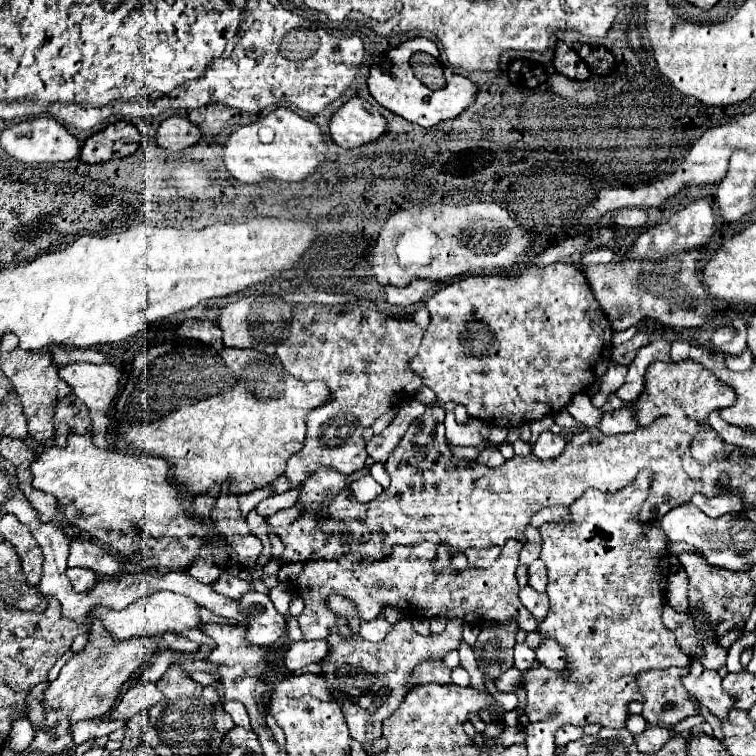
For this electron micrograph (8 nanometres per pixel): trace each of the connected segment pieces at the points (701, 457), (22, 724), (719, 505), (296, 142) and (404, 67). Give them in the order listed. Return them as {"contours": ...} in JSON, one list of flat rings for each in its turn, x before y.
{"contours":[[[709,421,699,423,699,435,695,436,691,443,691,453,701,465,707,465,727,453,725,441,717,431,711,429]],[[21,717,19,721,15,721,13,723,15,727,11,727,11,735,9,735,9,747,13,749,13,751,17,751,17,753,21,753,21,751,25,751,27,747,29,747,29,743,33,741,33,735,35,735,35,731,33,731,33,727,31,727,31,723,29,723,29,719,25,717]],[[723,473,719,479,719,487,725,492,719,492,713,497,705,497,705,495,693,495,691,503,699,505,699,509,709,515,709,517,723,517,725,513,737,515,745,509,743,503,743,495,732,492,729,486,729,478]],[[275,109,253,125,239,127,225,143,225,167,241,183,261,183,267,179,303,181,327,159,327,145,321,129,293,113,291,109]],[[417,37,417,39,411,39,411,41,405,41,403,45,395,47,395,49,389,49,385,53,385,59,389,61,391,69,389,71,383,71,379,65,377,67,371,67,371,75,369,75,369,91,371,95,375,97,375,101,393,111,395,115,411,121,411,123,417,123,421,127,435,127,437,123,441,121,447,121,447,119,455,119,459,117,465,109,469,109,473,103,475,103,475,95,479,91,479,87,469,81,467,77,463,75,455,75,451,71,445,71,445,77,447,77,447,85,443,89,429,89,425,87,411,71,411,65,409,65,409,59,411,55,415,53,427,53,427,55,439,55,439,49,435,47,433,41,425,39,425,37]]]}

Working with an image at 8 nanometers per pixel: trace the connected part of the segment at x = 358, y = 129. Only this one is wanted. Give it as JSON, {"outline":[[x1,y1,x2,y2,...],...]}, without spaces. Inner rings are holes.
{"outline":[[349,99,329,123,331,139,343,149,361,149,383,137,389,127,385,117,365,99]]}

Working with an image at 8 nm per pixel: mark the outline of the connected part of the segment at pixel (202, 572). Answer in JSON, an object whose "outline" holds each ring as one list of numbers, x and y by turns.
{"outline":[[199,559,199,561,189,569,189,573,191,573,195,579,211,585,215,579,219,579,221,569,219,569,217,565,213,565,209,559]]}

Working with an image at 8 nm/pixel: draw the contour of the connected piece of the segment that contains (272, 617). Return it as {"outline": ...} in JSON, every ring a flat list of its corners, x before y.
{"outline":[[251,591,241,597,241,603,255,603,255,615,247,615,247,639,255,645,273,645,287,631,287,617,275,611,271,599]]}

